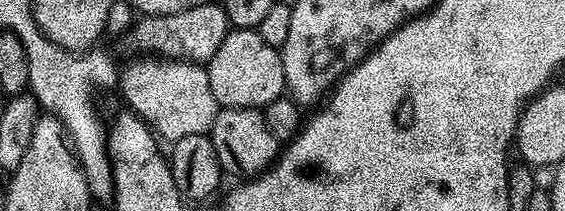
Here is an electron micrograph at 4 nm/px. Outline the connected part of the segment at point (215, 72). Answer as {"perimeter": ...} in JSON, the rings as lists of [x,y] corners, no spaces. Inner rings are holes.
{"perimeter":[[[230,29],[229,35],[219,44],[215,56],[207,63],[211,96],[215,96],[218,107],[231,110],[261,110],[286,93],[283,60],[278,47],[267,44],[256,29]]]}

